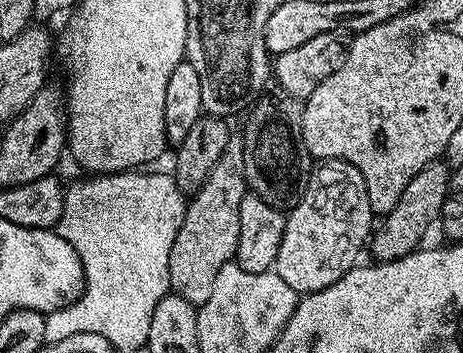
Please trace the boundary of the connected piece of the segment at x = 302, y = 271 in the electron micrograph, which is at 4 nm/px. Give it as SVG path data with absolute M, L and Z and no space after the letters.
M338 158L318 161L309 175L309 183L305 186L299 204L288 211L275 273L285 283L291 284L291 288L295 288L299 296L314 294L335 284L335 280L339 280L358 265L360 258L357 257L361 250L363 254L363 247L370 241L373 221L375 222L375 215L367 200L367 184L363 180L363 172L359 172L355 164L347 164Z

